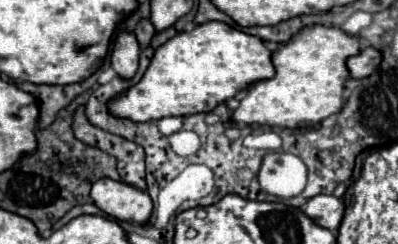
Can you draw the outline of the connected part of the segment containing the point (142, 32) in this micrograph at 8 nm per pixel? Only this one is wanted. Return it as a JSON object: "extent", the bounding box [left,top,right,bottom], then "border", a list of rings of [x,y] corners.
{"extent":[136,20,154,48],"border":[[[142,20],[138,26],[136,26],[136,40],[140,44],[140,48],[146,48],[150,46],[150,40],[154,38],[154,26],[150,20]]]}

